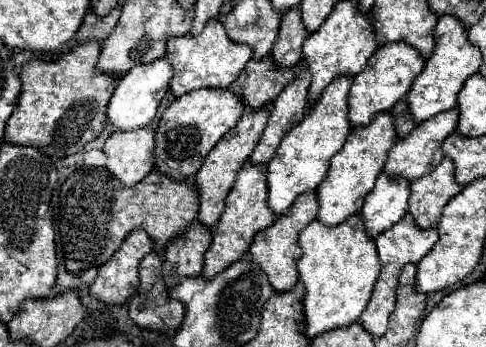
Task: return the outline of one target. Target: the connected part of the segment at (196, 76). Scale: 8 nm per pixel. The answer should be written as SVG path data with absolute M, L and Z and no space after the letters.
M211 19L207 23L207 27L197 35L197 37L177 37L177 39L169 39L167 41L167 53L165 59L171 63L173 67L173 77L171 77L171 93L175 97L181 97L185 93L191 93L195 89L223 89L229 87L239 73L243 71L243 67L247 65L247 61L253 57L251 47L247 45L239 45L233 43L227 33L223 23L219 23L217 19Z

